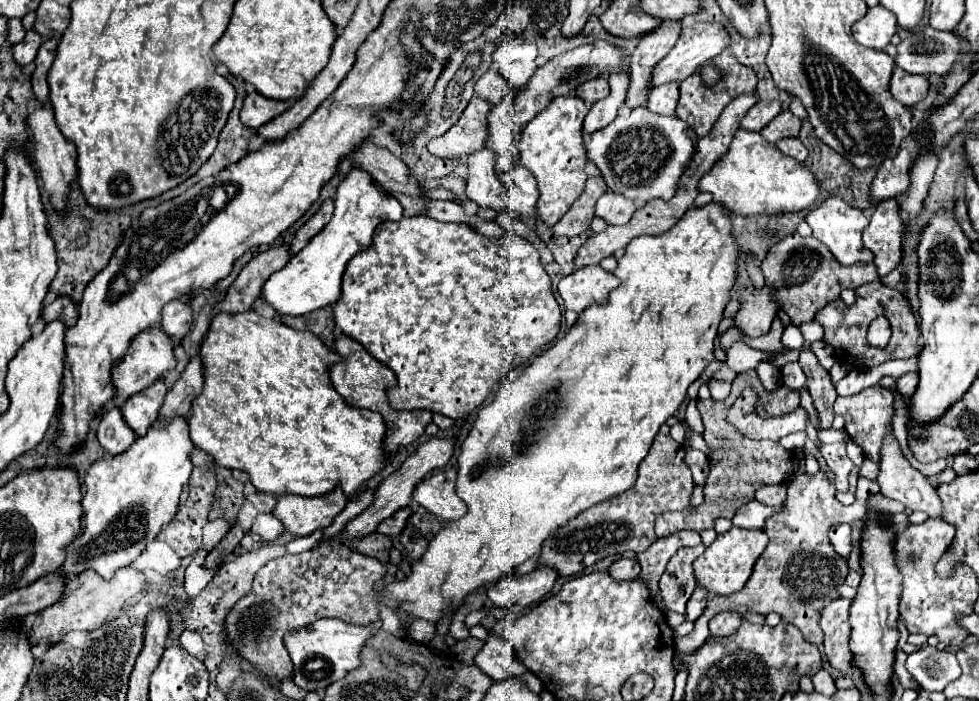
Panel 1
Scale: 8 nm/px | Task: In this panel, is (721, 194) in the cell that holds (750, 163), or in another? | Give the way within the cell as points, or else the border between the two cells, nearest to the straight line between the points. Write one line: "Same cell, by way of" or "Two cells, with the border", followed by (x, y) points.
Same cell, by way of (732, 174)

